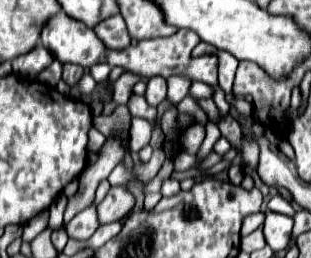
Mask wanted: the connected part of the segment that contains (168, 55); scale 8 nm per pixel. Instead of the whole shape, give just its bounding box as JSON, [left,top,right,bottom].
[107,30,227,110]

